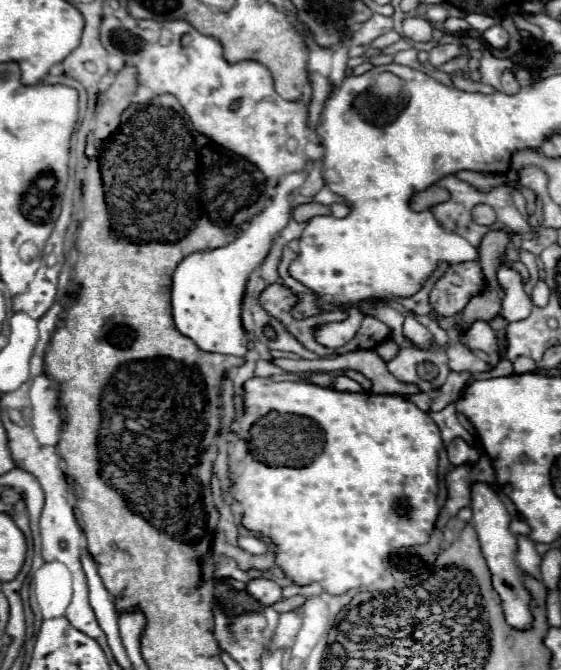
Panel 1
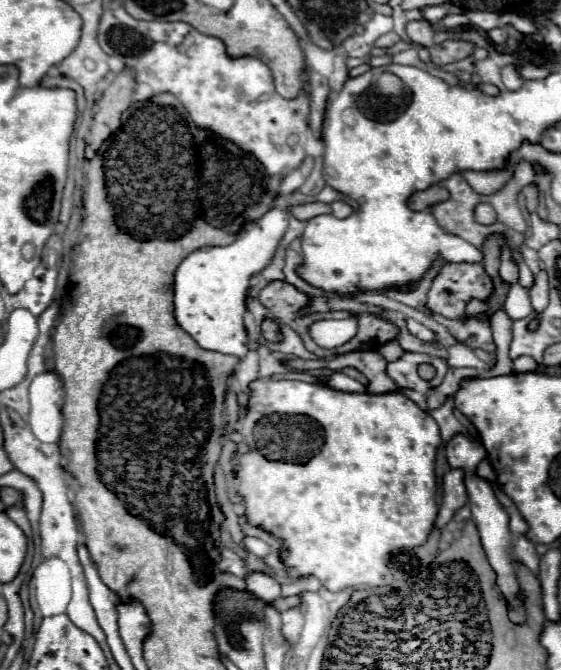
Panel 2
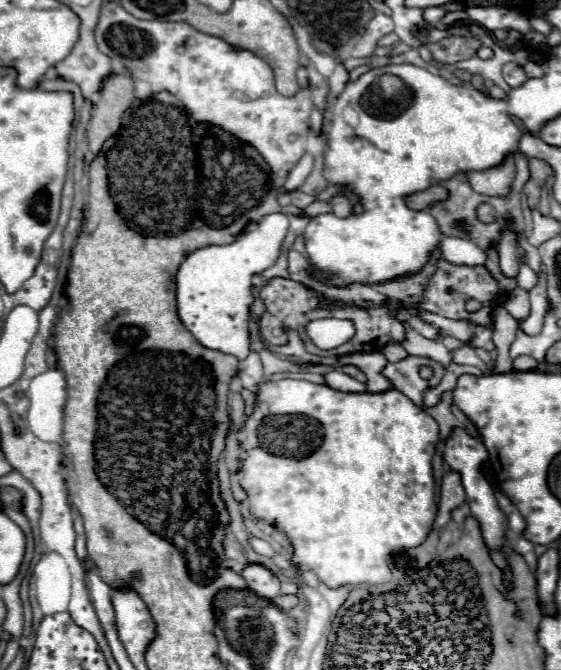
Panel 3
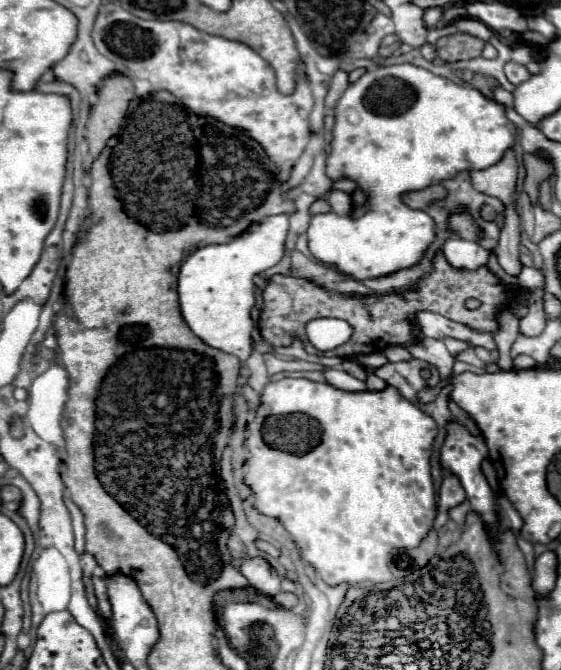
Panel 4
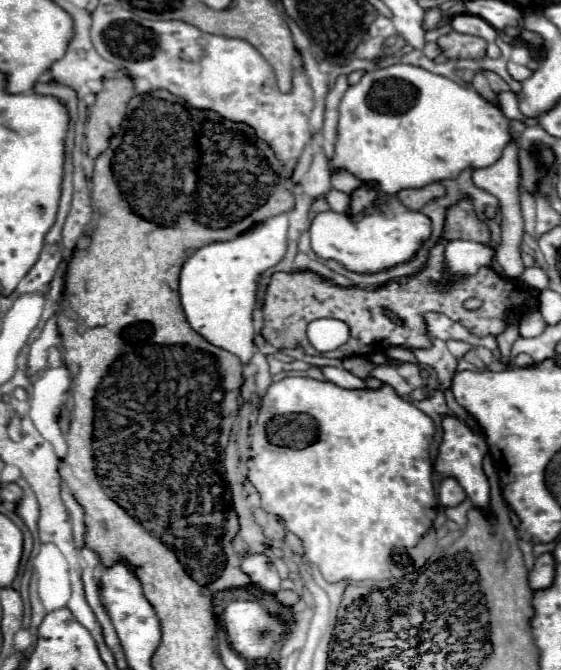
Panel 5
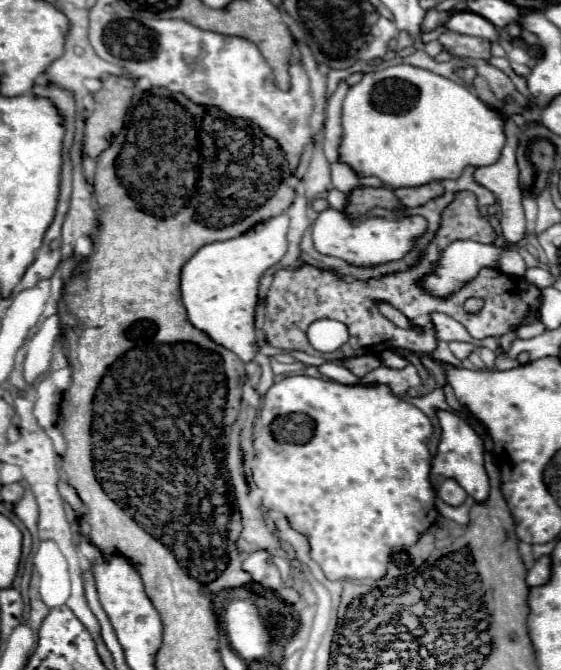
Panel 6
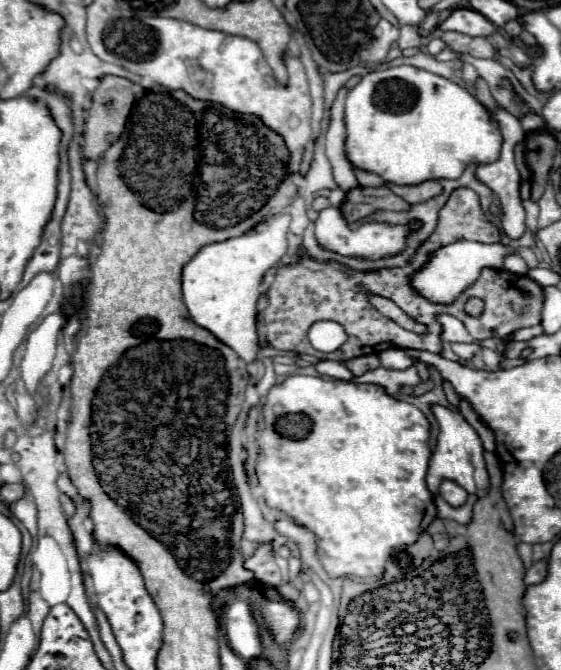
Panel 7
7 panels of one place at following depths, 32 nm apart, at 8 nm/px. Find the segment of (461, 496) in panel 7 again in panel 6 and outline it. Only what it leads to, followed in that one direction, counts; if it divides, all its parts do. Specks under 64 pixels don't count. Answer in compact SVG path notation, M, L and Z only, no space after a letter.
M446 478L446 480L440 484L438 496L440 496L446 504L450 504L450 506L460 506L460 504L466 500L464 488L462 488L456 480L452 480L452 478Z

